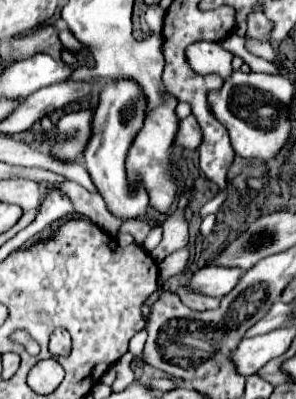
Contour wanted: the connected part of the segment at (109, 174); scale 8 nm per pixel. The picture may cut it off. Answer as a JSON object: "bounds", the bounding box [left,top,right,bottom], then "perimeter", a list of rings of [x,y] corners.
{"bounds":[84,78,148,220],"perimeter":[[[120,78],[108,82],[98,98],[98,104],[92,114],[92,136],[84,150],[84,164],[96,184],[98,192],[102,194],[110,212],[120,216],[122,220],[140,218],[146,214],[148,206],[148,192],[142,188],[140,180],[130,180],[126,170],[126,154],[134,142],[134,136],[140,132],[146,120],[146,96],[142,94],[140,86],[130,78]]]}

